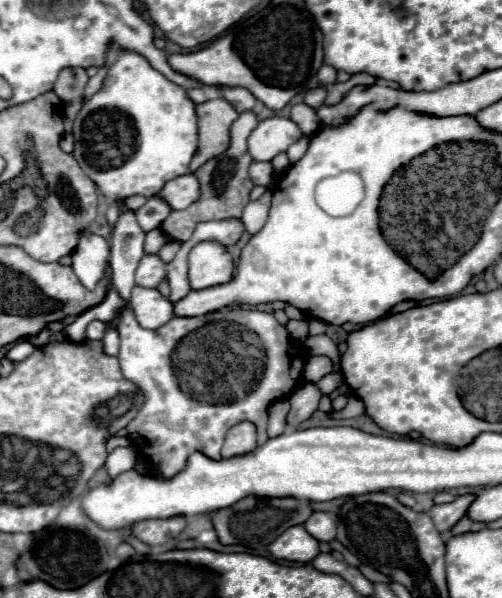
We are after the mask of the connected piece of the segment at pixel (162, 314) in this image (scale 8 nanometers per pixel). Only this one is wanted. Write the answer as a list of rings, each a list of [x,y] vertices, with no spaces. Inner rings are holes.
[[[135,286],[129,298],[129,308],[135,312],[137,322],[143,328],[151,328],[151,330],[165,326],[175,316],[173,302],[161,296],[157,288]]]

